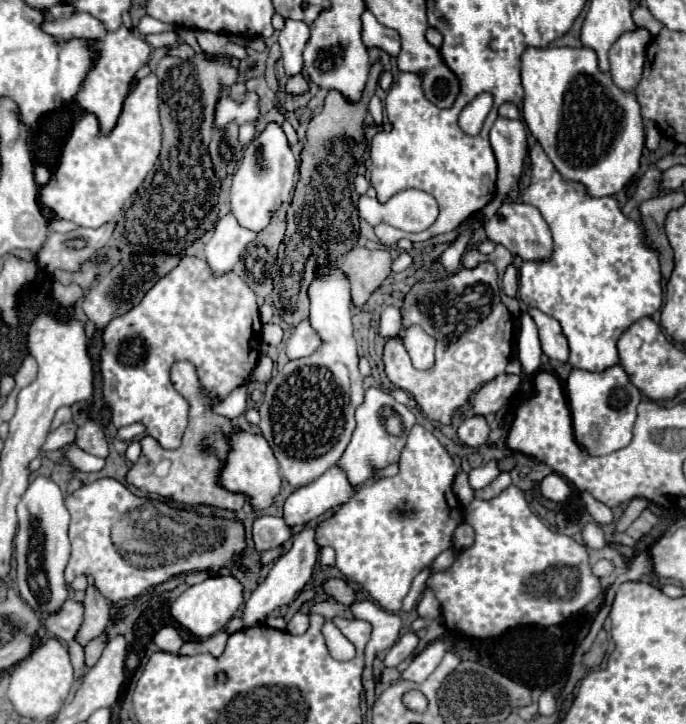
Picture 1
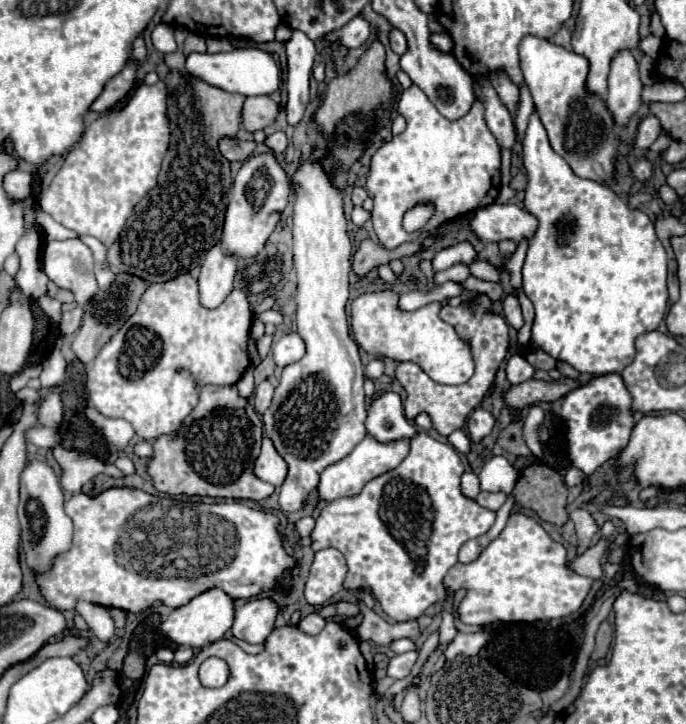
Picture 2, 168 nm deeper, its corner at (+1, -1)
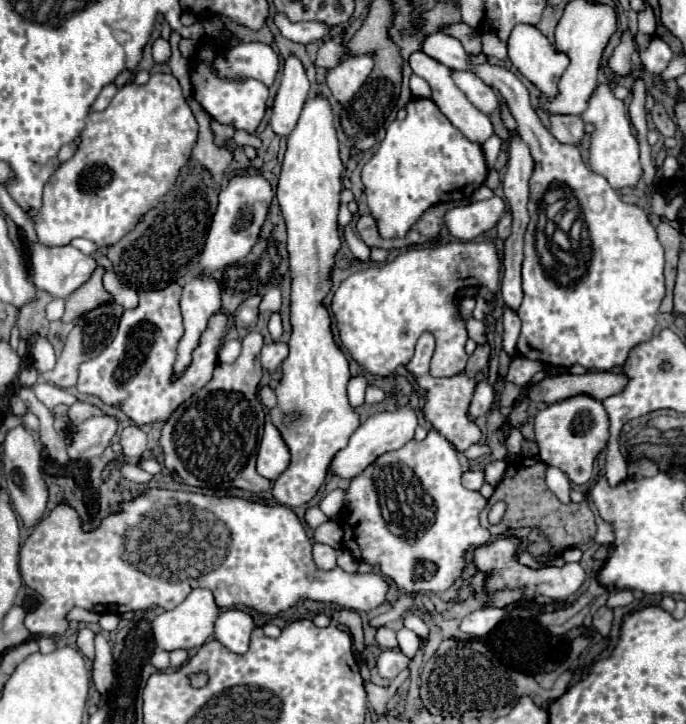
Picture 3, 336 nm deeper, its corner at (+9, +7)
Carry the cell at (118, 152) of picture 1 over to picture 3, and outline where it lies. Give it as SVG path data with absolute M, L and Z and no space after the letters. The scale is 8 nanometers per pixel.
M157 72L151 74L151 80L145 86L137 86L133 82L125 84L115 94L107 110L89 114L75 156L63 162L45 184L41 208L29 210L37 242L47 244L49 248L67 246L73 238L87 238L105 246L119 242L175 186L183 164L187 164L187 156L191 156L197 132L197 120L187 106L175 76Z

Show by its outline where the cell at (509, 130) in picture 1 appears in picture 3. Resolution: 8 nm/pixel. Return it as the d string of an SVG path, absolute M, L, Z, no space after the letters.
M451 70L451 76L455 80L455 84L459 86L459 90L469 98L469 102L479 108L483 114L491 114L493 110L497 110L499 100L497 94L491 86L487 86L481 78L477 78L473 72L459 72L459 70Z

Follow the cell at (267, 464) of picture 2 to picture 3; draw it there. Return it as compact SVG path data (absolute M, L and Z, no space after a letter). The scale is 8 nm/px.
M267 418L265 434L257 456L257 472L273 482L285 472L285 468L289 466L289 460L291 460L291 454L285 440L279 436L279 430L275 428L275 424L271 424L271 420Z

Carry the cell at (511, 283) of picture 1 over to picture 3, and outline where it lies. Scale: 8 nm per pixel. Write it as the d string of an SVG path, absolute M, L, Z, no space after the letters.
M505 308L503 310L503 350L509 354L511 360L519 358L519 352L517 352L517 338L519 338L519 330L521 330L521 320L517 316L517 312Z

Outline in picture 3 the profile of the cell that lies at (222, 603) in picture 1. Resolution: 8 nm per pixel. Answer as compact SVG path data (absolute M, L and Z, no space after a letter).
M197 588L193 590L177 608L159 614L153 620L153 638L155 644L167 652L173 650L191 650L191 648L199 648L203 646L211 634L213 634L213 624L219 616L219 608L213 600L213 594L205 588Z

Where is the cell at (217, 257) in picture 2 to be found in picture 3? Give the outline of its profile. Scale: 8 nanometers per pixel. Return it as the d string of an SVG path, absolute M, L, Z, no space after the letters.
M195 276L183 286L181 314L185 334L177 346L177 360L173 366L171 382L179 380L191 366L193 350L199 346L201 334L207 330L209 318L221 308L221 288L211 276Z

